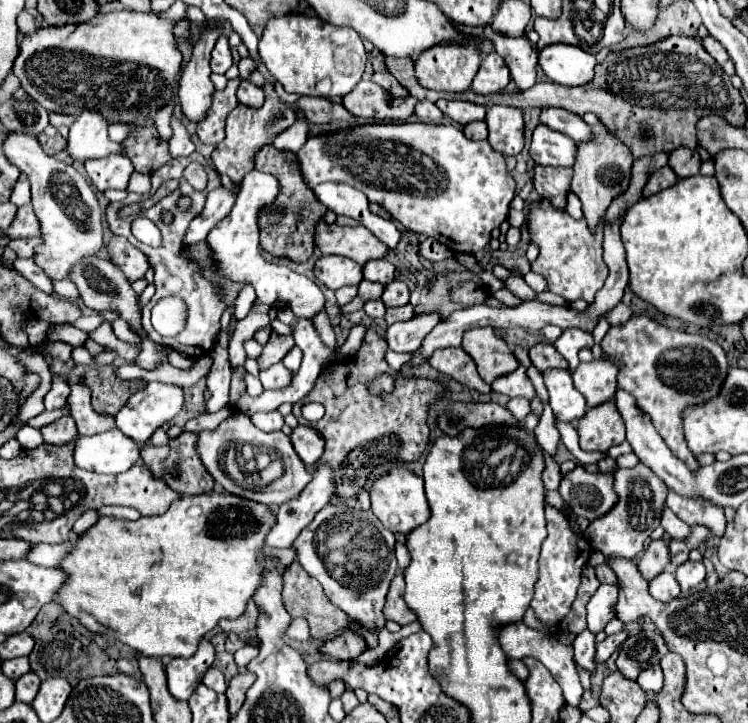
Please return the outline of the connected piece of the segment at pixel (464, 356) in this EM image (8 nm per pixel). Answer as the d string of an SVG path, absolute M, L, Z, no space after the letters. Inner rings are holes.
M450 347L450 349L440 349L432 355L428 361L438 373L452 377L454 381L466 385L468 389L476 389L480 393L490 393L492 387L484 383L476 371L476 365L472 357L462 349L462 347Z

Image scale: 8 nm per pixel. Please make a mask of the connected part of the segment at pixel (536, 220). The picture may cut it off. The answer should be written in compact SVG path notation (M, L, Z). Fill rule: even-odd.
M548 203L532 205L532 211L528 215L528 229L532 243L540 247L540 255L532 263L532 271L546 277L548 291L564 297L568 303L576 299L592 303L594 295L608 277L608 267L602 261L602 229L600 235L594 237L584 221L576 221L562 211L548 207Z

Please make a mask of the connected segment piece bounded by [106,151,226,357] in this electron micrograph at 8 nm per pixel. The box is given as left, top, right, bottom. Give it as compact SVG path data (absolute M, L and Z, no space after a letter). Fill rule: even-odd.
M196 151L196 153L192 153L190 157L174 159L170 165L166 165L166 167L162 167L160 171L152 173L152 187L158 189L160 183L164 183L166 179L172 179L172 177L180 181L180 189L178 189L176 193L168 195L166 199L162 199L160 203L156 203L152 209L146 209L146 211L144 211L144 217L152 219L152 221L156 223L156 227L160 229L160 233L162 233L162 245L160 245L160 247L148 247L148 245L140 243L140 241L132 235L132 231L130 231L132 217L124 217L124 219L122 219L122 217L118 215L120 209L124 207L122 203L110 203L110 207L108 207L108 211L106 211L106 219L108 219L110 231L112 231L114 235L122 235L122 237L126 237L134 247L138 247L138 249L148 257L150 265L154 267L154 273L156 273L156 275L154 275L156 293L154 293L154 297L150 299L150 303L144 305L144 317L142 317L142 319L144 319L144 329L148 331L150 339L152 339L152 341L158 341L158 343L164 343L164 345L168 345L168 347L172 347L172 349L184 351L184 353L190 355L190 357L202 357L202 355L210 353L210 349L212 349L212 345L214 345L214 341L216 341L216 333L220 331L220 317L222 317L226 305L224 305L222 299L220 299L220 291L218 291L210 281L206 281L206 279L198 273L198 267L196 267L194 263L186 261L186 259L180 255L180 251L182 251L182 237L184 237L184 233L186 233L190 221L202 211L204 201L206 201L206 195L208 195L214 187L220 187L220 173L216 173L214 167L212 167L212 163L208 163L208 161ZM192 161L200 161L200 163L206 167L206 171L208 171L210 181L208 181L208 187L206 187L204 191L196 191L196 189L192 189L192 187L188 185L188 181L182 177L184 167L186 167L188 163L192 163ZM180 197L190 197L190 201L192 201L190 209L180 209L180 207L176 205L176 201L178 201ZM162 211L172 211L172 213L174 213L174 221L172 221L168 227L166 227L166 223L160 223L160 215L162 215ZM154 249L164 249L164 253L154 253ZM168 295L182 297L182 299L188 303L188 313L190 313L190 315L188 315L186 329L184 329L182 333L178 333L176 337L160 337L160 335L154 331L154 327L150 325L150 311L152 311L152 307L160 301L160 297L168 297Z

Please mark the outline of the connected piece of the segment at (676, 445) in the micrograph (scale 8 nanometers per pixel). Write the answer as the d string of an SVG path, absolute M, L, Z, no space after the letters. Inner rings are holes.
M636 315L624 325L612 325L600 345L604 359L610 357L622 363L622 369L618 371L618 387L636 397L638 407L652 417L656 431L672 453L682 459L690 471L700 469L696 455L688 449L684 439L682 411L696 403L702 405L720 393L730 367L724 349L708 337L672 331L644 315Z

